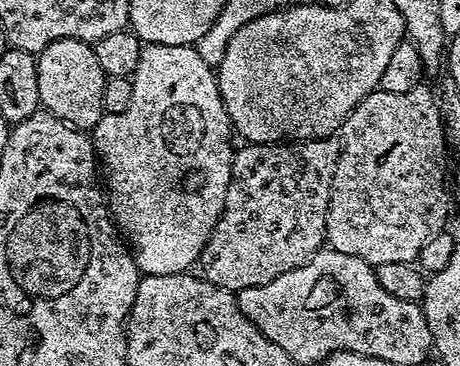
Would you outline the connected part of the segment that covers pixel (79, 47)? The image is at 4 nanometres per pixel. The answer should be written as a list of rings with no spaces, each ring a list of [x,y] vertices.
[[[59,39],[51,43],[42,53],[36,54],[39,71],[39,99],[41,109],[54,113],[76,129],[91,131],[99,123],[103,107],[105,72],[95,59],[93,45],[79,39]]]

